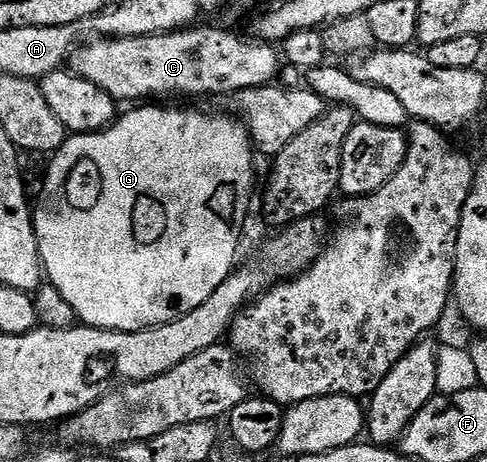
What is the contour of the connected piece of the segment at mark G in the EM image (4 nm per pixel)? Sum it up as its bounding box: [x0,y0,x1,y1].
[33,103,257,331]

